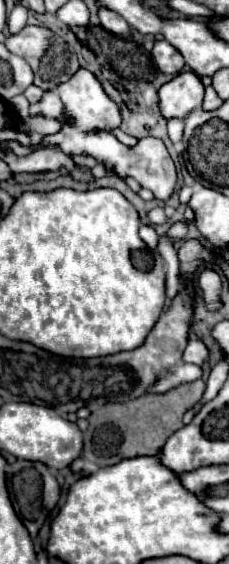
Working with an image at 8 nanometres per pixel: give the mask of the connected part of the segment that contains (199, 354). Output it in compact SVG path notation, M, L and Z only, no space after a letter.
M190 338L188 346L184 350L182 360L184 362L192 362L192 364L204 364L206 362L206 356L208 356L206 344L202 344L202 340L198 340L198 338Z

